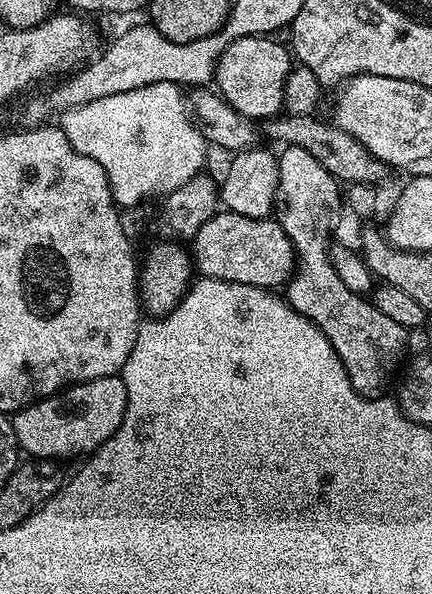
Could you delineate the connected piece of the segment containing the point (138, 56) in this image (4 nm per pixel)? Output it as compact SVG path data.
M146 25L125 31L103 55L100 53L94 60L88 61L75 72L77 74L72 73L69 76L72 78L49 91L44 98L29 99L23 106L22 125L27 128L46 126L54 123L67 110L89 104L89 100L101 100L101 96L113 96L117 92L129 92L149 84L174 82L180 88L206 87L210 83L207 81L216 77L221 56L236 39L233 32L224 28L201 40L174 42L161 36L154 25Z

